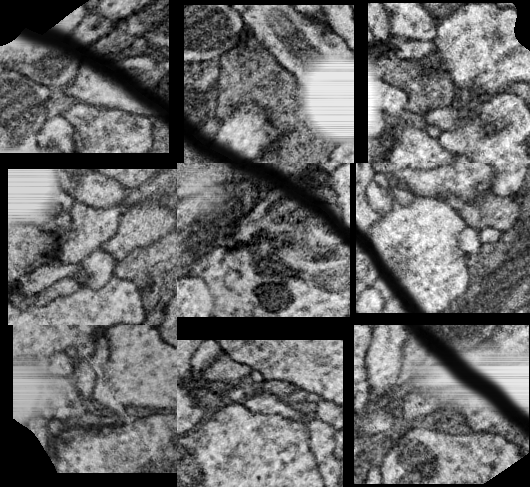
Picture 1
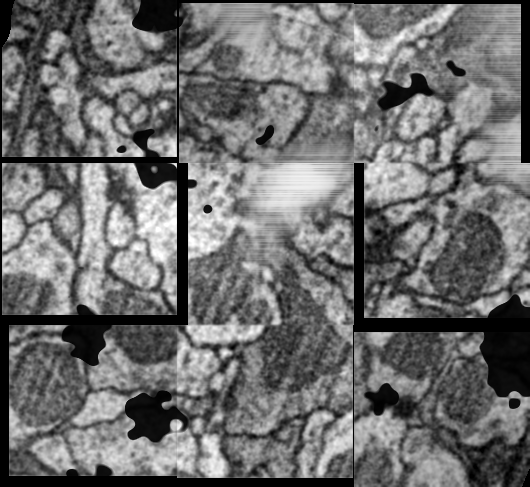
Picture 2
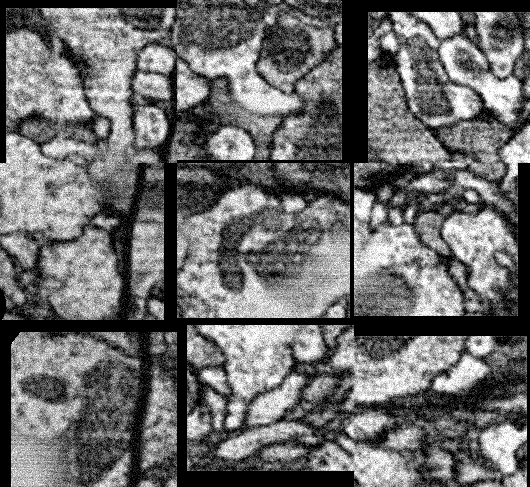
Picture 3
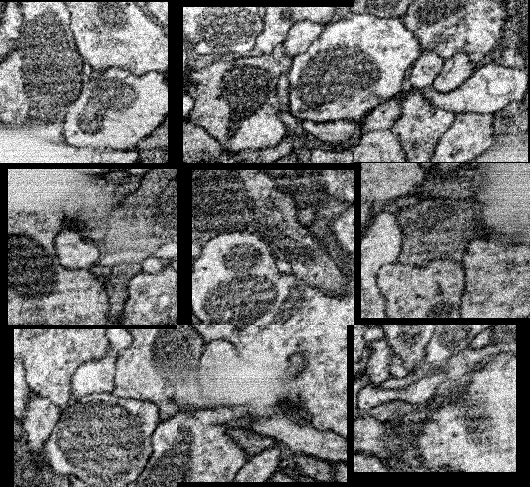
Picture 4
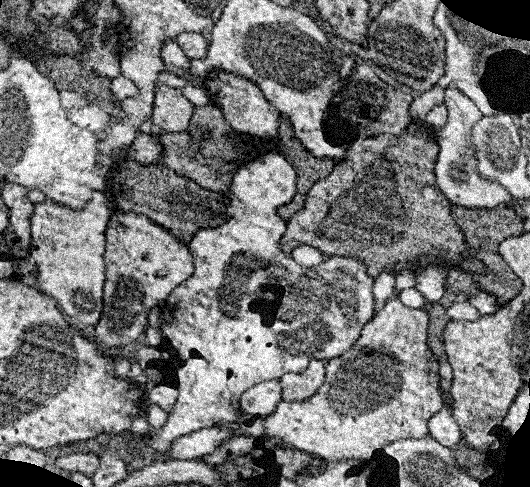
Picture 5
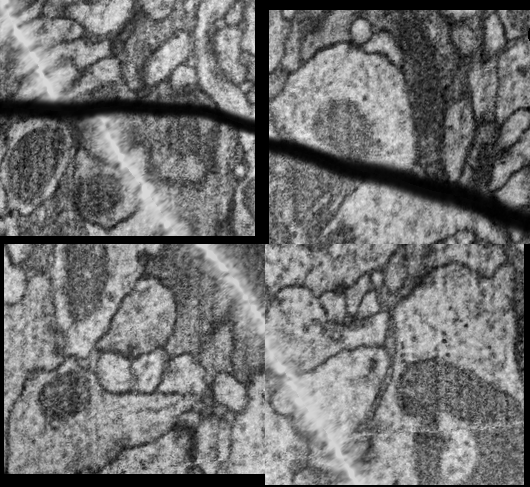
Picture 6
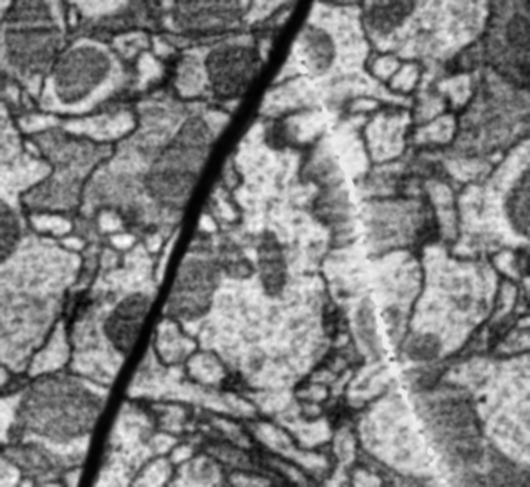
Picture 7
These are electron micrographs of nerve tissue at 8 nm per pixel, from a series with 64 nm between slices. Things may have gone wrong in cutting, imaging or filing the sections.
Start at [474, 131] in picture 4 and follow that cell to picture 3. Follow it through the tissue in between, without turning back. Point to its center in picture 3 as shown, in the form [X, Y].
[102, 127]

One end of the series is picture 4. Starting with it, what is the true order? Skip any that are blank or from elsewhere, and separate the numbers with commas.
4, 2, 7, 5, 3, 6, 1

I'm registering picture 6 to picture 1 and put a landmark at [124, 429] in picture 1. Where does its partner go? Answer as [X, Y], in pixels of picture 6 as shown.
[373, 443]

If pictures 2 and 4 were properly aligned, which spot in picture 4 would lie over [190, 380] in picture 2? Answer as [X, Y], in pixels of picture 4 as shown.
[143, 294]

